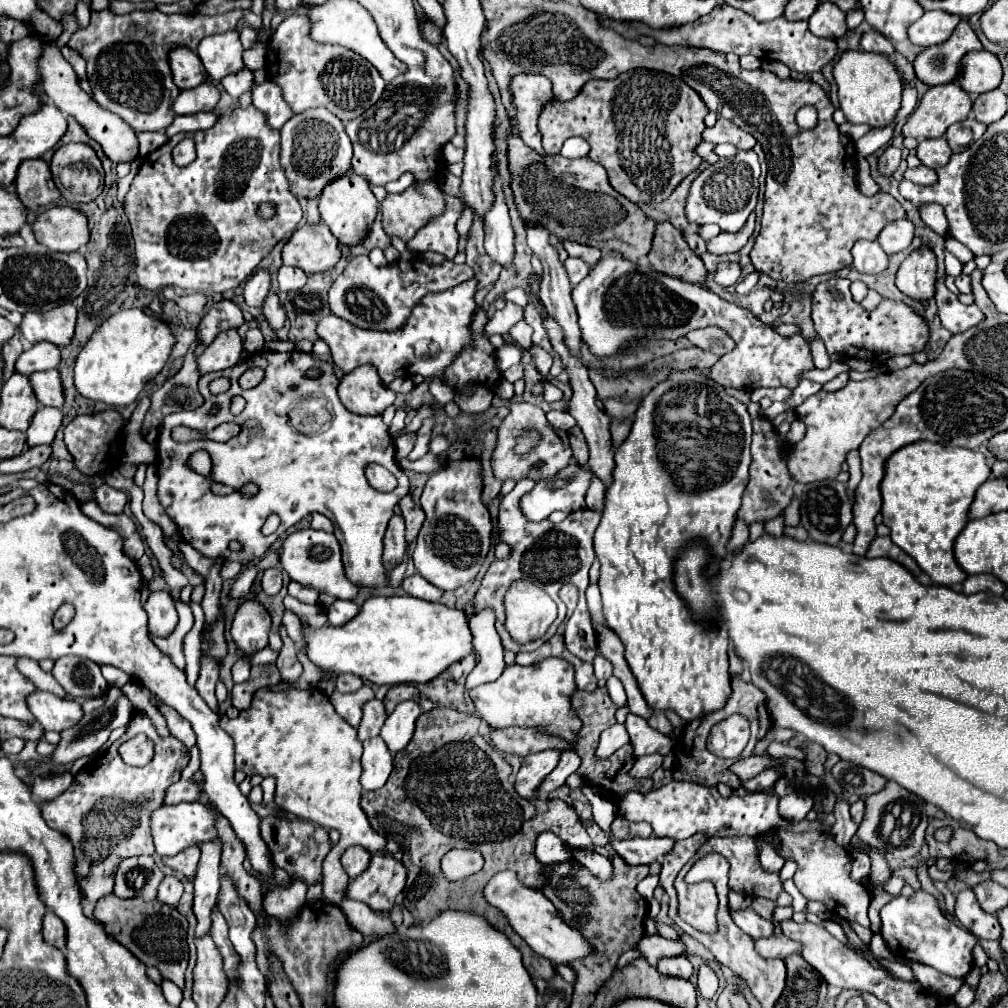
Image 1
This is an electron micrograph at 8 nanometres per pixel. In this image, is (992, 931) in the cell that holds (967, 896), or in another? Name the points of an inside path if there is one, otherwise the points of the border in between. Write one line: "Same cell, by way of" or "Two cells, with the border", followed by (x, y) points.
Same cell, by way of (971, 913), (982, 920), (991, 936)

